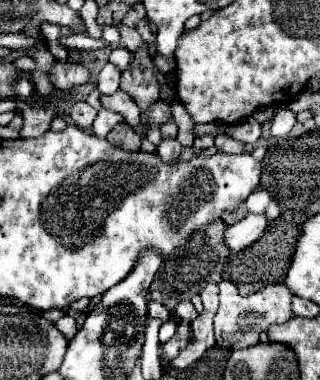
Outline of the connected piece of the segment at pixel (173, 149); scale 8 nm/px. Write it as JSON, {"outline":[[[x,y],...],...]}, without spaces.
{"outline":[[[167,137],[167,139],[161,139],[159,147],[157,147],[157,153],[161,155],[163,161],[175,161],[181,153],[181,143],[177,141],[177,137]]]}

